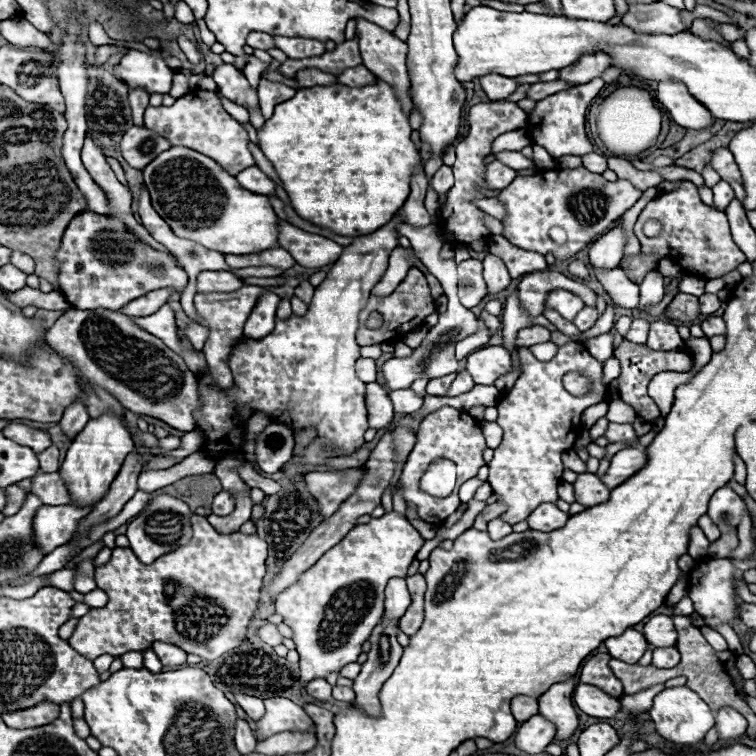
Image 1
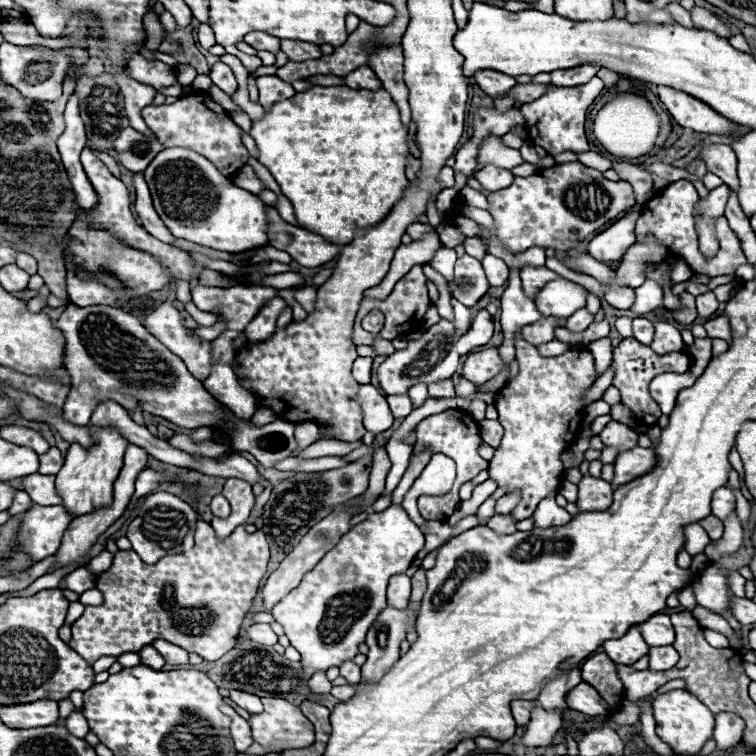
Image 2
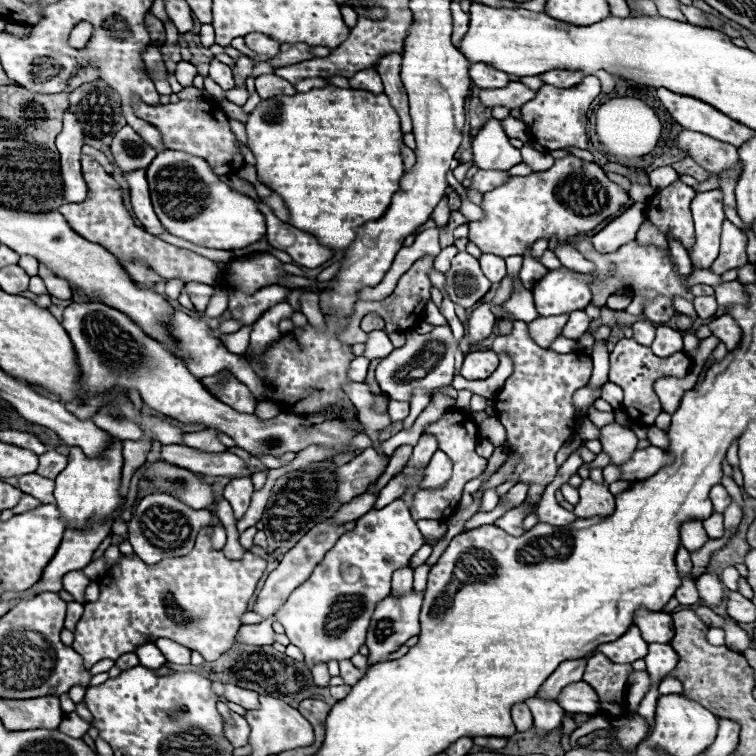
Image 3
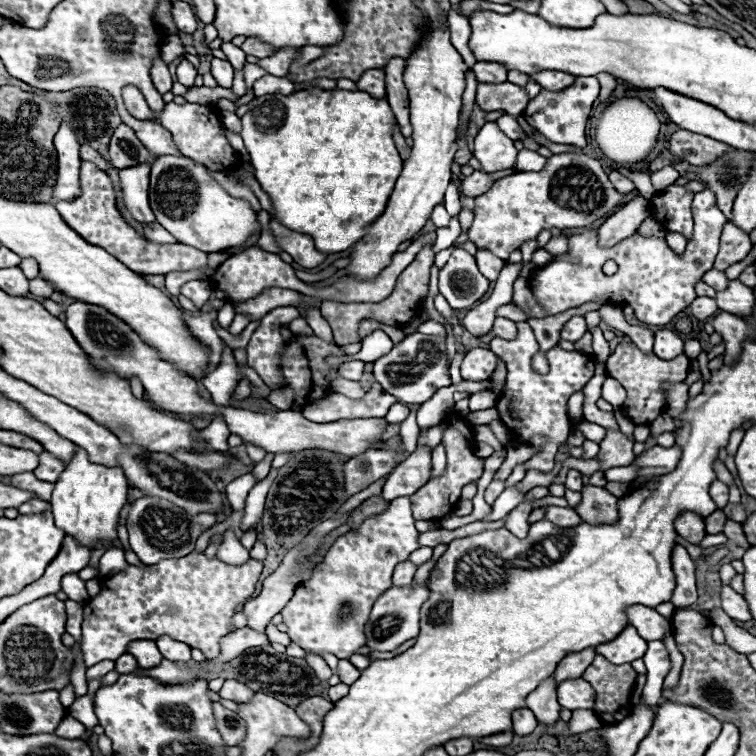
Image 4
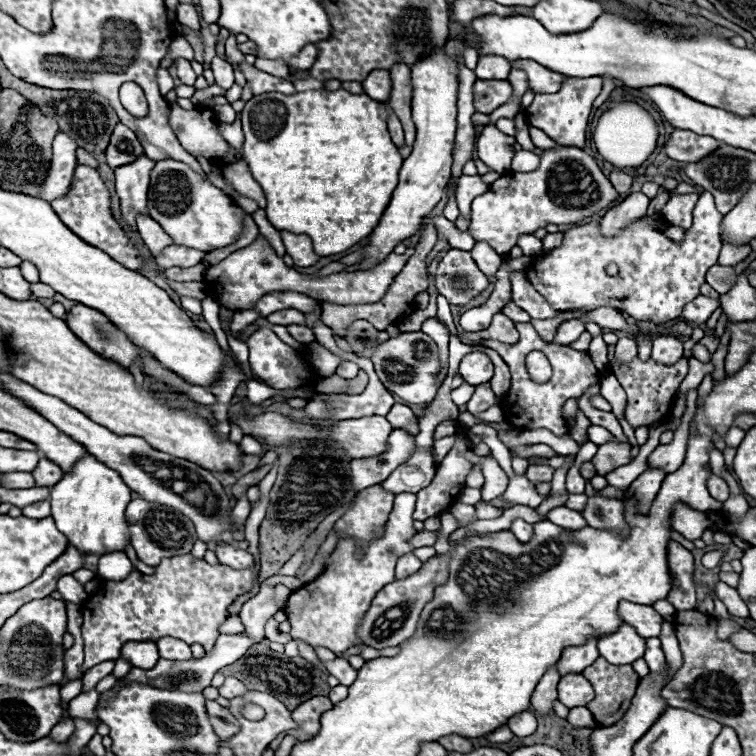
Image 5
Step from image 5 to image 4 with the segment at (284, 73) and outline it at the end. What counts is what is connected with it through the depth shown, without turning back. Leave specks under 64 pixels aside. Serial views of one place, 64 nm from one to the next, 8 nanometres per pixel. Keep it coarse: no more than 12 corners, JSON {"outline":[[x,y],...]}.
{"outline":[[280,50],[260,58],[258,66],[272,76],[286,76],[298,50]]}

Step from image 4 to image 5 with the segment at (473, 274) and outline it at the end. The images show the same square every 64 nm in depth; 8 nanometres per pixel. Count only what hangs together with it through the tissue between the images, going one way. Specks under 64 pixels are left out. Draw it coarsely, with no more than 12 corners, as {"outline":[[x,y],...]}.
{"outline":[[452,248],[436,270],[436,288],[464,306],[488,278],[470,252]]}

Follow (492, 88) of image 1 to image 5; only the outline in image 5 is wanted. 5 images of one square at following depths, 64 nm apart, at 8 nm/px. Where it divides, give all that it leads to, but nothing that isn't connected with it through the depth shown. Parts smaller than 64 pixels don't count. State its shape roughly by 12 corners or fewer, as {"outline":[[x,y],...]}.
{"outline":[[480,56],[480,80],[506,80],[510,62],[500,56]]}

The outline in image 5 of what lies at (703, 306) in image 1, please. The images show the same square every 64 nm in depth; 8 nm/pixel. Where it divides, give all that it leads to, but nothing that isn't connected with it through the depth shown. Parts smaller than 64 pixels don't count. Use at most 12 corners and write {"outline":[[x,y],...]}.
{"outline":[[698,296],[682,310],[692,326],[704,326],[718,300]]}

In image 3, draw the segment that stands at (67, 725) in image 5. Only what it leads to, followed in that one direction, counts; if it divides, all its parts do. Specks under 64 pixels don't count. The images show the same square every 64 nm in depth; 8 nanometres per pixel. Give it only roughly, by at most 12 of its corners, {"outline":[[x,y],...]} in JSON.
{"outline":[[76,712],[66,714],[58,730],[72,738],[82,738],[90,724]]}

